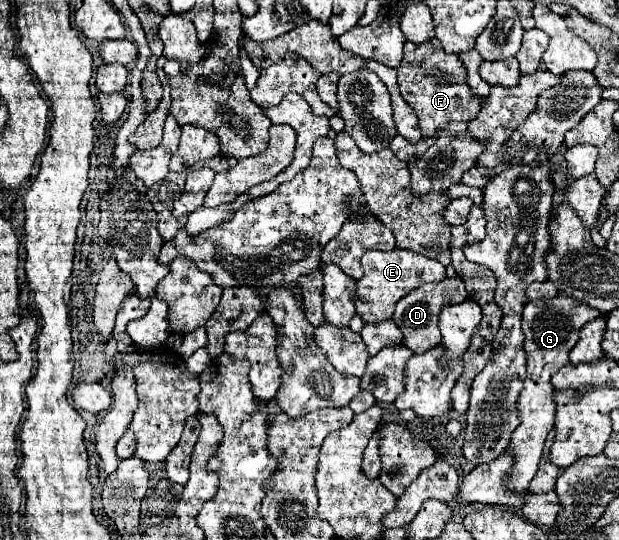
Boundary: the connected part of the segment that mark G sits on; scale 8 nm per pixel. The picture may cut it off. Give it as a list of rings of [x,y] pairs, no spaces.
[[[568,296],[536,300],[536,302],[528,302],[524,306],[522,332],[524,332],[528,374],[526,374],[520,398],[516,402],[520,424],[512,432],[512,438],[506,448],[506,452],[512,454],[512,458],[514,458],[512,472],[506,476],[508,492],[518,492],[518,494],[528,492],[528,484],[532,482],[536,468],[540,464],[540,458],[542,458],[546,436],[554,424],[556,402],[554,402],[554,388],[550,384],[550,378],[554,372],[558,372],[562,366],[568,364],[568,354],[574,348],[574,344],[578,342],[580,328],[598,316],[600,316],[600,312],[596,308],[590,308]]]

